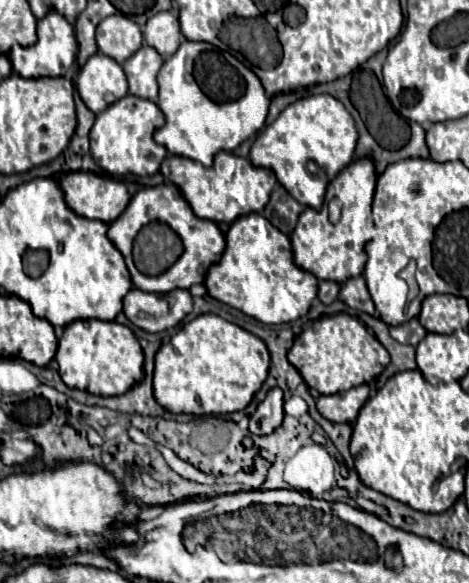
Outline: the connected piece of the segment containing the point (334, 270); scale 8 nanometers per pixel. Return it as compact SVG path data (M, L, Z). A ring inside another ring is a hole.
M354 158L344 170L338 172L334 180L328 182L324 204L318 210L306 208L300 214L300 220L292 232L292 250L294 262L312 272L320 280L336 280L338 284L346 282L352 276L360 276L366 264L364 246L368 236L374 234L374 220L372 220L372 196L376 188L376 166L368 158ZM338 198L342 202L342 216L336 224L328 220L328 202Z

